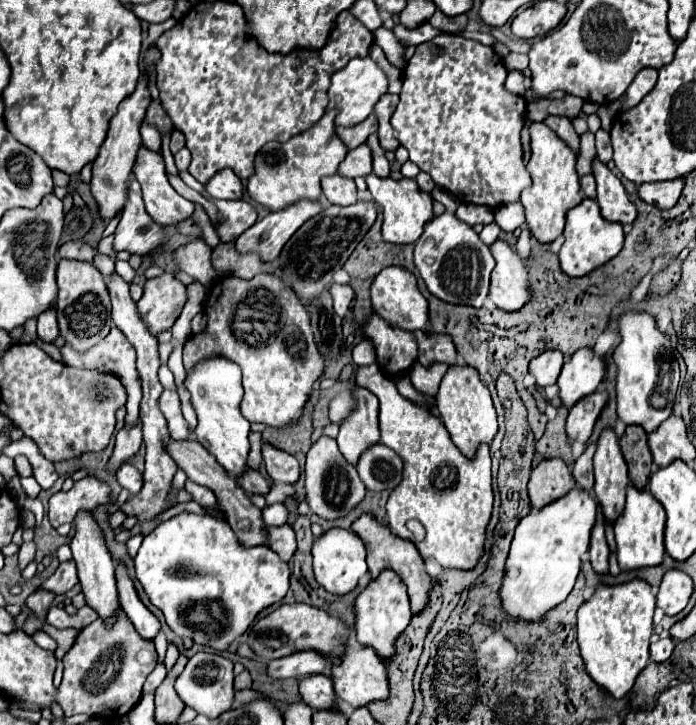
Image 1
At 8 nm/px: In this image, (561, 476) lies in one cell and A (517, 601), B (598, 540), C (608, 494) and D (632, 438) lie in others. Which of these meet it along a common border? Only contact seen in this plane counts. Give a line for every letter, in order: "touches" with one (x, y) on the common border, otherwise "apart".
A: touches (555, 500)
B: apart
C: apart
D: apart

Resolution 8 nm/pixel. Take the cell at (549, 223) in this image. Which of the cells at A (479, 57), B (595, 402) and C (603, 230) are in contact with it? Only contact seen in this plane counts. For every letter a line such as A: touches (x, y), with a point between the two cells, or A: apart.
A: touches (528, 185)
B: apart
C: touches (567, 211)

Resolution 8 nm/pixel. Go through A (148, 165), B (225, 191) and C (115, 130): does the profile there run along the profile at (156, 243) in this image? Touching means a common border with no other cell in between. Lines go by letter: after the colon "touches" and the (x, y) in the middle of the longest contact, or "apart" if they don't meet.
A: touches (144, 203)
B: apart
C: touches (125, 203)

